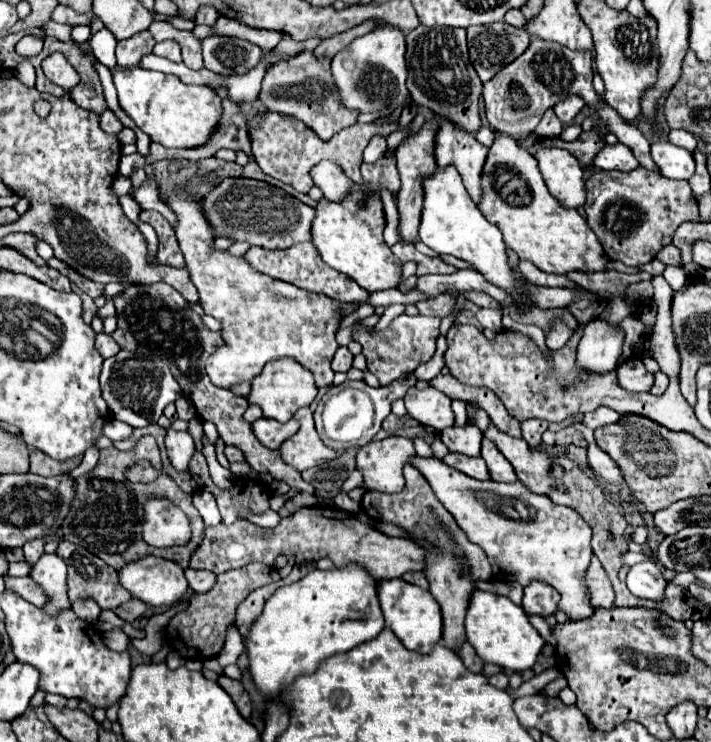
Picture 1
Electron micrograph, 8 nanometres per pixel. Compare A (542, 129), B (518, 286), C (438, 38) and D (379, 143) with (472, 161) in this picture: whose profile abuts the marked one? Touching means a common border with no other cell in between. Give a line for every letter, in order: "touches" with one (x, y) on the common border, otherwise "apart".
A: apart
B: touches (461, 181)
C: touches (454, 123)
D: apart

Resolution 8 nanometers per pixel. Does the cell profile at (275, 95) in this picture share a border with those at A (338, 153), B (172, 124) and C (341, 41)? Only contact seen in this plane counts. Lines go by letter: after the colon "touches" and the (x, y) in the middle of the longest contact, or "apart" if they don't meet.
A: touches (309, 126)
B: apart
C: touches (321, 55)

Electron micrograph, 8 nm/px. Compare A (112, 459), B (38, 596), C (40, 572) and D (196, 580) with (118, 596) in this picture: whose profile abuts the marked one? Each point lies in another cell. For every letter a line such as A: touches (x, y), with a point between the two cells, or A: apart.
A: touches (91, 553)
B: apart
C: touches (66, 576)
D: apart

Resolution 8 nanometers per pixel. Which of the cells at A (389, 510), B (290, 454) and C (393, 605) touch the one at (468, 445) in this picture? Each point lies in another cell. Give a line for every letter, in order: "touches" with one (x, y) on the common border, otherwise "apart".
A: apart
B: apart
C: apart

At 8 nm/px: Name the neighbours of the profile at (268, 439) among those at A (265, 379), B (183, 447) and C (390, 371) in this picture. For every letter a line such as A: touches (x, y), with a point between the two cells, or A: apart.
A: touches (277, 420)
B: apart
C: apart

